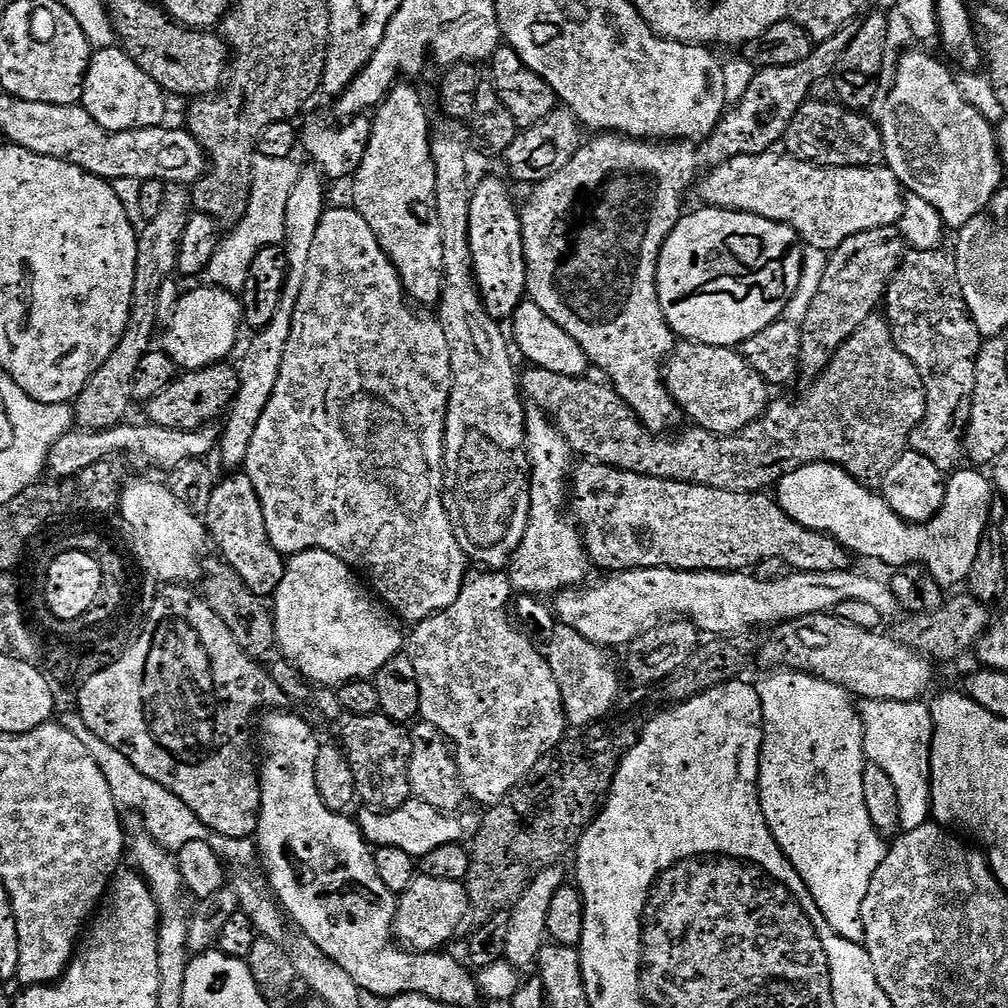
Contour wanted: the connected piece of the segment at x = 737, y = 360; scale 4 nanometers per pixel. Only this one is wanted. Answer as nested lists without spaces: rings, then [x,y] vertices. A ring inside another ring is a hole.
[[[680,342],[672,349],[672,355],[668,357],[668,363],[664,370],[664,382],[667,384],[670,394],[679,406],[681,413],[688,416],[693,425],[705,428],[707,432],[713,432],[719,436],[734,436],[746,426],[756,423],[770,403],[770,386],[753,370],[740,355],[736,348],[719,348],[709,344],[697,344],[695,342]]]

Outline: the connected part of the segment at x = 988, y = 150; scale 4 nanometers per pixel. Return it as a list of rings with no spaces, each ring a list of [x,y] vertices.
[[[908,50],[897,64],[896,77],[889,96],[882,101],[878,115],[884,143],[884,164],[899,178],[909,193],[919,196],[937,210],[949,229],[964,228],[970,218],[985,211],[1001,184],[1005,183],[1005,165],[1000,163],[997,129],[965,98],[959,79],[940,60],[928,52]]]

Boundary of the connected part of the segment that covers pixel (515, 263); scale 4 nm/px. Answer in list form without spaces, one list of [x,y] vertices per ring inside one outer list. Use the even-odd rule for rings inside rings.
[[[496,176],[486,177],[480,185],[477,183],[473,187],[470,202],[470,254],[476,285],[484,308],[498,322],[507,321],[516,313],[516,307],[525,303],[528,290],[520,212],[518,204],[516,208],[512,201],[509,181],[504,180]]]

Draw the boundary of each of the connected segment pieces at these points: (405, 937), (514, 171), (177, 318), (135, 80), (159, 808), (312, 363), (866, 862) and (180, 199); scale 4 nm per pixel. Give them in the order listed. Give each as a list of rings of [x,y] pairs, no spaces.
[[[420,874],[410,886],[410,890],[399,893],[394,936],[401,945],[407,946],[413,952],[434,952],[443,949],[443,944],[448,944],[455,938],[456,931],[469,916],[468,889],[461,881],[443,881],[441,878],[430,878]]]
[[[563,106],[553,108],[546,118],[517,131],[514,142],[510,142],[502,157],[502,163],[508,167],[507,175],[520,184],[535,186],[550,178],[550,174],[558,174],[558,170],[562,170],[562,166],[566,166],[566,162],[570,162],[570,158],[574,158],[580,149],[580,132],[582,133],[582,125],[570,109]]]
[[[199,286],[192,293],[187,293],[186,299],[174,314],[174,322],[166,325],[168,332],[164,336],[163,351],[168,353],[168,357],[173,360],[177,369],[184,372],[197,372],[199,368],[209,368],[212,364],[218,364],[229,359],[228,355],[236,348],[236,339],[240,336],[242,329],[242,304],[237,293],[227,292],[224,288],[209,288]]]
[[[123,47],[99,49],[88,63],[82,103],[90,118],[106,130],[129,132],[161,127],[165,123],[164,99],[166,96],[162,89],[128,57]]]
[[[91,737],[87,741],[87,746],[91,756],[104,773],[117,805],[125,811],[128,809],[140,814],[144,826],[143,831],[151,836],[152,840],[158,841],[164,849],[173,854],[179,853],[186,844],[208,840],[209,830],[198,816],[172,791],[166,790],[160,783],[154,782],[153,779],[147,778],[141,771],[138,771],[121,751],[96,737]]]
[[[329,207],[318,226],[314,247],[310,250],[306,283],[302,286],[302,294],[298,294],[290,342],[286,342],[286,354],[282,354],[282,366],[278,370],[278,383],[274,385],[274,394],[270,394],[270,402],[266,402],[266,410],[262,410],[262,418],[258,418],[258,430],[254,430],[254,439],[250,442],[250,451],[246,454],[243,466],[250,482],[254,482],[254,490],[258,490],[262,512],[266,514],[266,532],[270,534],[270,542],[274,542],[277,550],[288,558],[297,556],[299,552],[334,554],[359,573],[369,585],[372,583],[375,595],[401,621],[411,622],[425,620],[446,610],[446,606],[458,598],[466,579],[466,557],[462,546],[458,546],[458,538],[454,536],[444,505],[444,431],[448,399],[452,393],[450,342],[446,342],[446,330],[442,330],[439,319],[435,315],[427,316],[424,312],[427,311],[414,307],[400,281],[398,270],[382,246],[378,246],[374,230],[366,226],[355,208]]]
[[[772,670],[767,673],[761,684],[758,684],[760,701],[762,702],[762,718],[764,719],[764,741],[760,751],[760,805],[766,818],[766,826],[770,834],[778,842],[786,858],[798,870],[802,882],[810,890],[818,910],[822,910],[822,918],[830,922],[830,926],[841,936],[855,944],[864,942],[864,923],[862,922],[862,902],[866,902],[866,890],[870,890],[870,878],[874,878],[874,870],[882,866],[882,858],[886,851],[886,840],[874,830],[874,822],[870,822],[870,814],[866,810],[866,798],[862,795],[862,770],[866,763],[864,754],[864,731],[860,721],[860,713],[853,697],[845,690],[826,682],[817,676],[805,672],[789,672],[787,670]]]
[[[169,184],[164,189],[162,210],[139,229],[136,241],[138,258],[134,294],[128,326],[114,354],[110,354],[110,358],[102,362],[102,366],[93,374],[90,382],[74,401],[74,420],[81,429],[101,432],[107,428],[116,428],[129,419],[128,411],[134,407],[134,373],[138,371],[138,362],[142,362],[142,358],[146,358],[146,354],[153,351],[152,335],[158,331],[158,293],[162,290],[162,282],[173,279],[177,271],[176,263],[178,250],[182,246],[182,234],[186,234],[186,222],[193,211],[191,191],[183,184]]]

